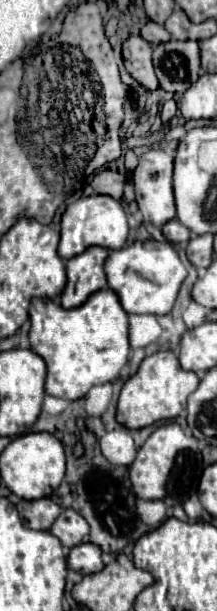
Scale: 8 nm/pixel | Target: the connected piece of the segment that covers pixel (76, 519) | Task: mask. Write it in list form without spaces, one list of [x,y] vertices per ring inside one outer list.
[[[67,508],[53,522],[53,528],[49,532],[53,536],[57,536],[65,548],[73,548],[73,546],[85,542],[87,534],[89,534],[89,524],[85,522],[85,518],[79,512]]]

